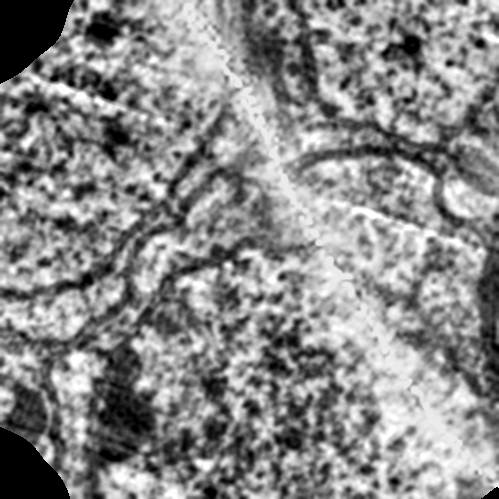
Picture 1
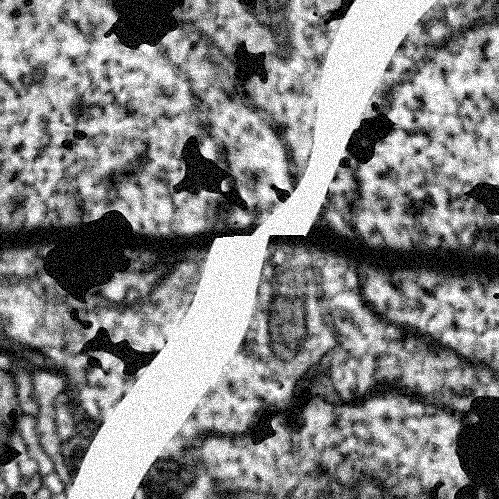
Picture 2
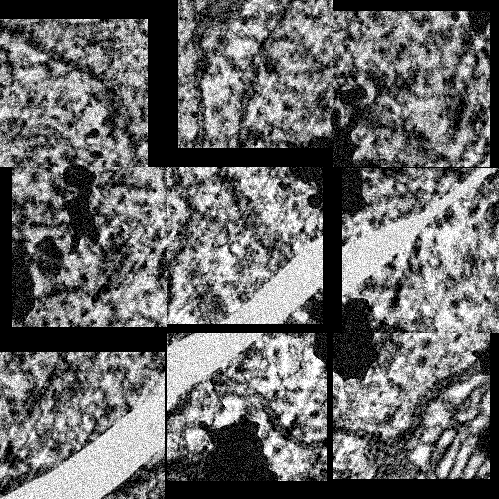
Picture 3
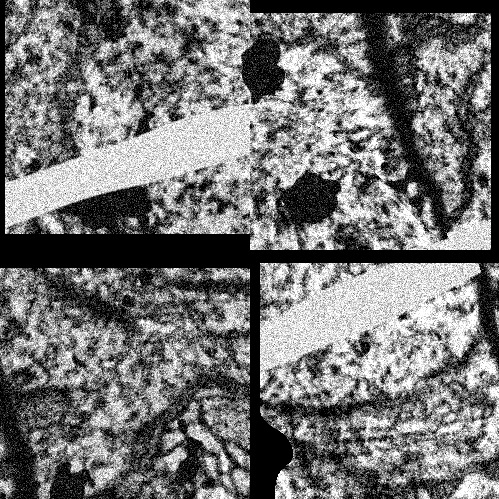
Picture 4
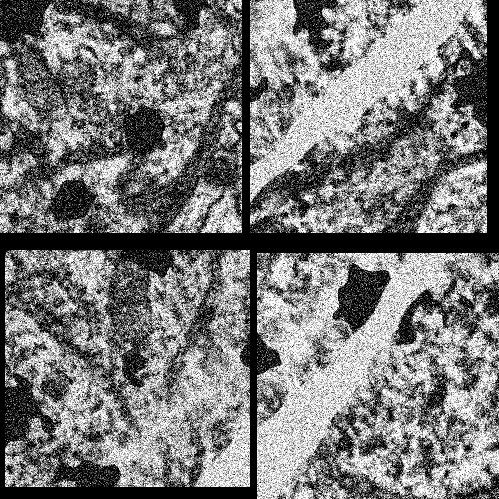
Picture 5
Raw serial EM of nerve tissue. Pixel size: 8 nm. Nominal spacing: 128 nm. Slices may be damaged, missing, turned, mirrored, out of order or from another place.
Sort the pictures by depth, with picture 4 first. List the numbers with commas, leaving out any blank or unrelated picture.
4, 5, 2, 3, 1

